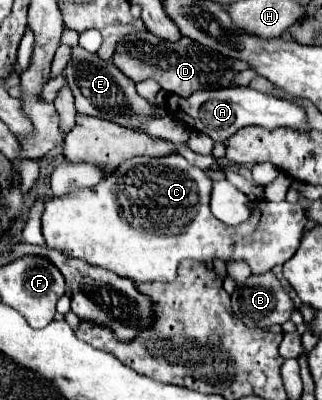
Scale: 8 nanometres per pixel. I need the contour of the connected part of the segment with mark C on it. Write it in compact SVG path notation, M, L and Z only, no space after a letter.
M170 154L166 158L130 158L94 188L74 190L64 198L50 198L42 214L42 234L48 248L62 250L62 254L66 254L68 258L86 260L90 266L106 268L138 284L174 282L182 260L194 260L198 264L210 264L216 258L226 264L242 260L250 266L254 276L260 276L270 272L276 264L288 262L296 254L302 238L302 228L306 224L304 210L298 202L290 204L286 200L262 200L260 208L256 208L246 222L238 226L226 226L210 212L210 190L212 180L208 178L208 174L200 168L190 166L180 154Z

